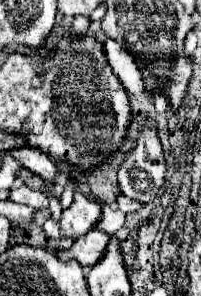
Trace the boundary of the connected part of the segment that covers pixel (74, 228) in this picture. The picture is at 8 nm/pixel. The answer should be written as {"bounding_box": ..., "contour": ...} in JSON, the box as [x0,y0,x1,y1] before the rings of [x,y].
{"bounding_box":[61,192,101,238],"contour":[[[75,192],[73,202],[69,208],[63,210],[61,214],[61,232],[67,238],[79,238],[85,232],[93,228],[93,224],[101,216],[101,202],[99,198],[87,194],[87,192]]]}

